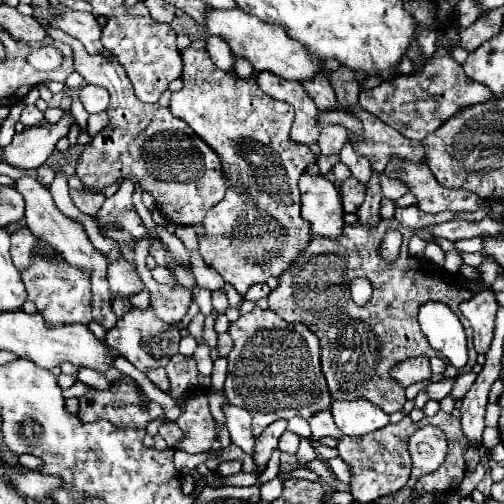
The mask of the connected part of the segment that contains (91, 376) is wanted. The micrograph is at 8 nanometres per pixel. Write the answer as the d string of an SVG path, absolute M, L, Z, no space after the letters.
M81 368L78 371L77 378L89 386L101 389L108 388L111 384L104 375L88 368Z

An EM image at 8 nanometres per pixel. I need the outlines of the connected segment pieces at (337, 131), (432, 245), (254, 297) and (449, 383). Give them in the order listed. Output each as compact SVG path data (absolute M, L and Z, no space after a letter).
M329 124L321 130L321 136L317 140L321 154L339 154L339 150L343 148L343 144L347 142L347 128L337 126L337 124Z
M432 240L427 242L423 257L439 267L442 267L445 261L441 247Z
M255 284L249 288L249 292L245 294L245 300L251 300L251 302L257 302L261 298L267 298L271 292L271 288L267 284Z
M443 378L441 382L431 382L427 386L427 394L429 394L429 400L443 400L453 388L453 380L451 378Z

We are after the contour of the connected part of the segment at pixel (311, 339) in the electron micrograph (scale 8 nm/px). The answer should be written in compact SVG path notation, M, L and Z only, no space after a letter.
M255 306L247 316L241 316L237 322L231 324L229 334L235 346L231 354L227 356L229 368L227 368L227 380L225 380L225 394L233 406L251 410L255 438L263 432L265 426L269 426L271 422L279 418L289 420L293 416L299 416L299 418L309 420L317 412L331 408L333 398L331 398L331 392L327 388L325 376L321 372L321 364L319 364L319 338L305 324L285 322L275 312L261 310Z

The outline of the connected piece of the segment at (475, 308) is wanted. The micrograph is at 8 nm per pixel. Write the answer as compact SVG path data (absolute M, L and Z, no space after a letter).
M489 288L479 290L477 294L473 294L473 298L459 304L459 310L463 312L463 316L469 318L471 326L475 330L473 344L479 354L485 354L491 346L497 308L499 308L499 304L495 302L495 294Z

